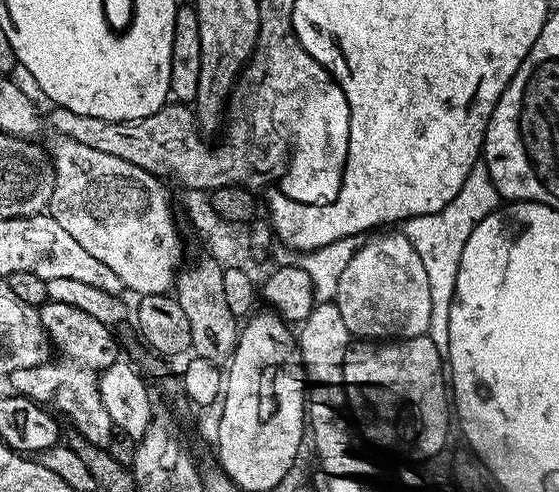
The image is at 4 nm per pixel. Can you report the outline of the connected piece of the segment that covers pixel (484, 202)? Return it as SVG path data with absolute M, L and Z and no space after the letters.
M480 158L472 166L472 170L468 170L468 178L464 178L464 186L460 186L460 194L456 194L456 198L452 198L452 202L448 202L444 210L436 214L417 216L401 225L400 230L408 238L408 242L412 242L412 250L420 254L420 262L424 262L424 271L428 273L428 291L432 297L432 318L428 322L428 335L432 342L436 342L436 351L440 353L440 358L444 362L448 361L448 314L452 310L452 302L456 294L456 274L460 270L460 254L464 254L464 242L468 242L468 238L472 238L472 230L476 230L476 226L480 226L480 222L488 218L488 214L497 212L499 207L500 197L492 182L492 174L488 174L486 161Z

